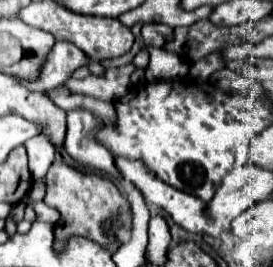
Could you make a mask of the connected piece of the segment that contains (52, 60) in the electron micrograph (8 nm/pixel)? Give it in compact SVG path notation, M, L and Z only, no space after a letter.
M58 41L54 49L46 55L46 65L42 65L42 73L34 81L22 81L16 79L20 85L26 85L28 89L54 89L70 79L70 73L82 65L88 63L88 57L72 43Z

